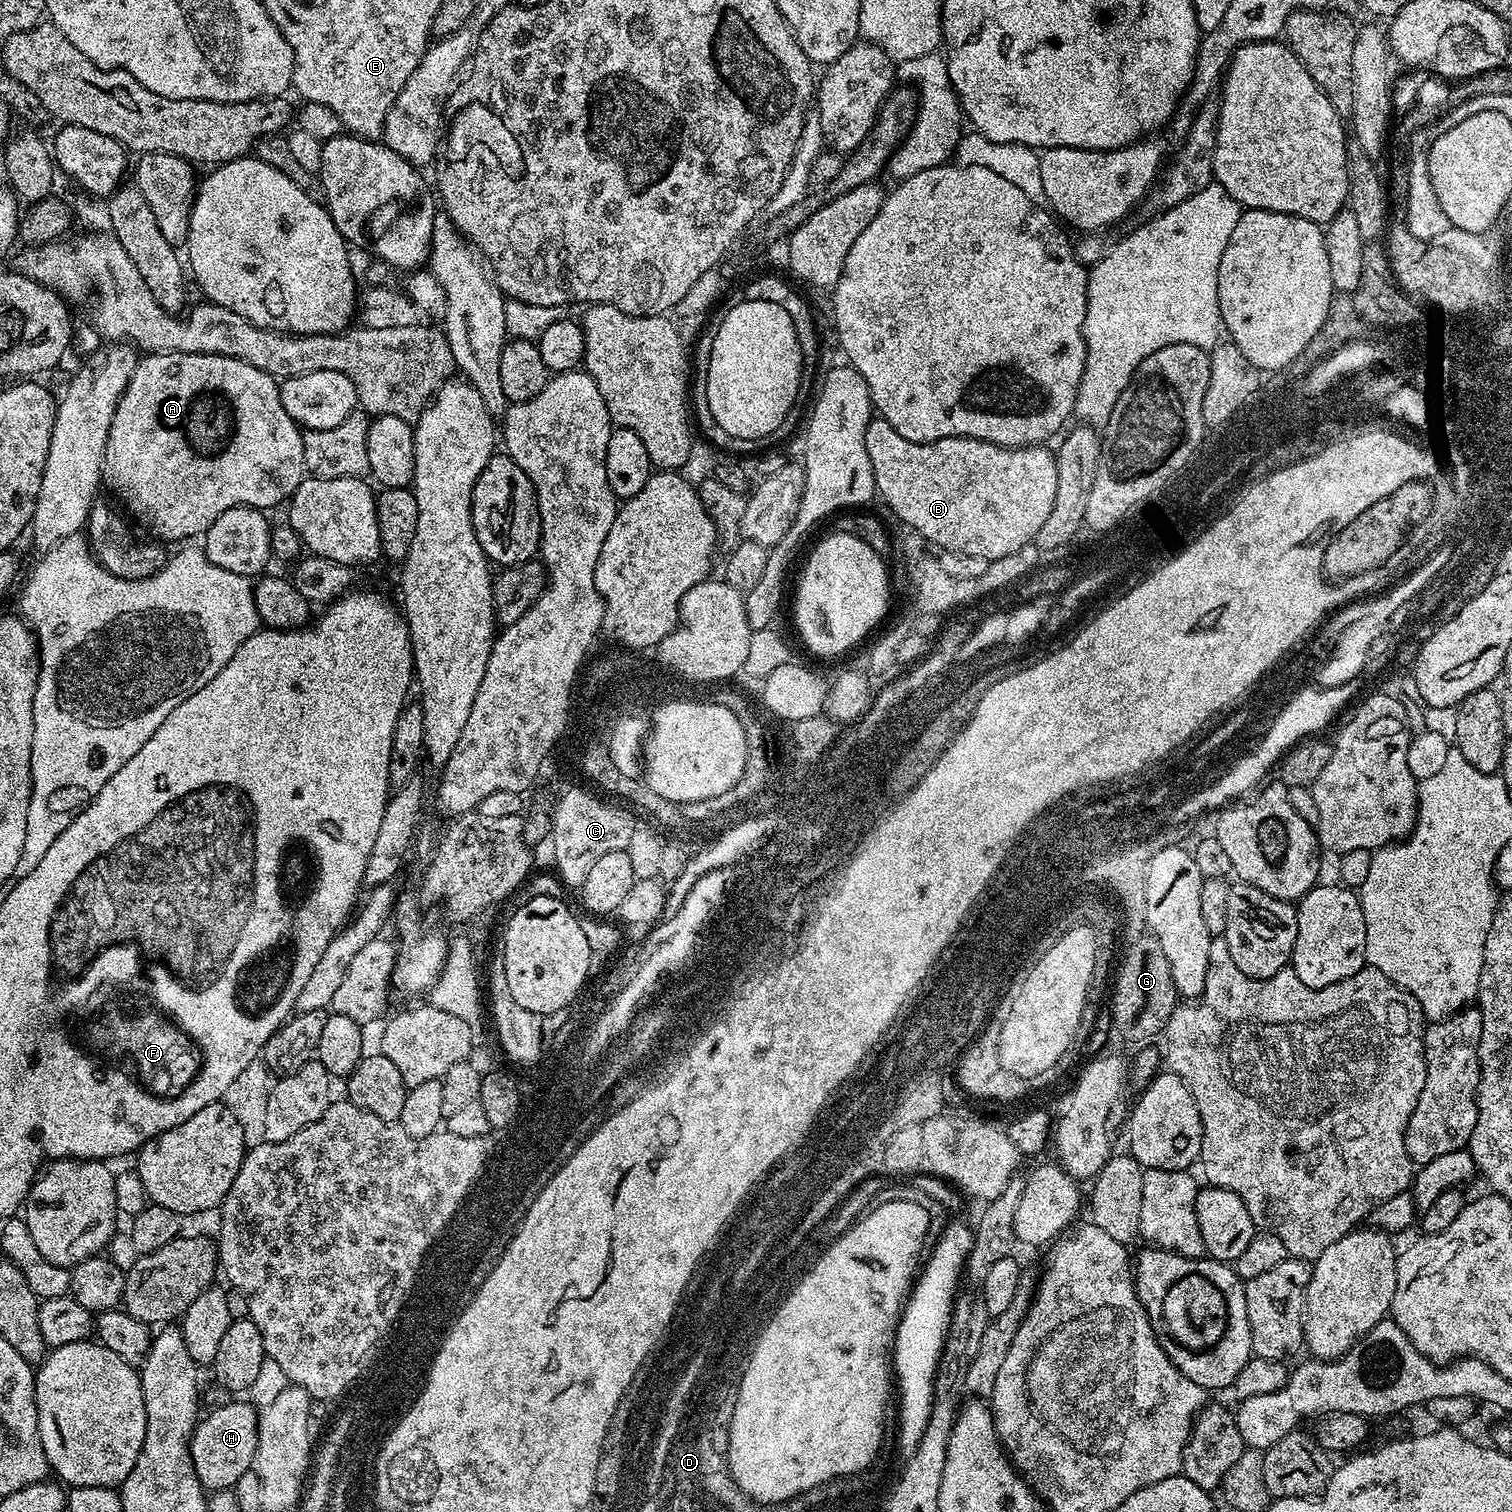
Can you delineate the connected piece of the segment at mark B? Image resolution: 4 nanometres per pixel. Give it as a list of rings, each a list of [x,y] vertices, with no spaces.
[[[873,418],[866,426],[866,454],[870,454],[870,466],[874,466],[874,482],[879,499],[884,499],[892,507],[892,512],[897,516],[900,524],[909,524],[922,534],[929,545],[937,544],[938,549],[945,552],[957,552],[958,554],[970,554],[975,557],[984,558],[989,562],[1006,558],[1006,554],[1014,554],[1024,544],[1035,541],[1038,534],[1038,526],[1046,522],[1050,514],[1050,506],[1054,506],[1054,494],[1058,494],[1058,470],[1056,469],[1056,458],[1051,451],[1047,452],[1044,446],[1029,446],[1027,448],[1003,448],[990,442],[982,442],[965,436],[954,438],[942,438],[934,442],[919,444],[910,442],[910,438],[902,438],[890,422],[879,418]]]

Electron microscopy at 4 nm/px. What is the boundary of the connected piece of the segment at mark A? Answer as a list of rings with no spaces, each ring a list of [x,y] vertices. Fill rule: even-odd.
[[[153,352],[139,357],[134,374],[128,380],[126,390],[114,410],[114,420],[110,422],[102,480],[106,488],[109,488],[124,503],[123,511],[133,521],[136,519],[142,527],[149,528],[157,536],[153,536],[157,541],[184,540],[180,542],[188,542],[191,541],[188,540],[191,536],[203,537],[214,522],[214,518],[218,518],[218,514],[226,514],[226,510],[237,506],[263,506],[268,509],[275,504],[283,505],[296,493],[298,486],[305,479],[304,432],[300,425],[295,424],[290,418],[290,414],[286,414],[282,406],[277,377],[258,370],[258,366],[250,366],[250,362],[242,362],[238,358],[226,358],[218,354]]]

